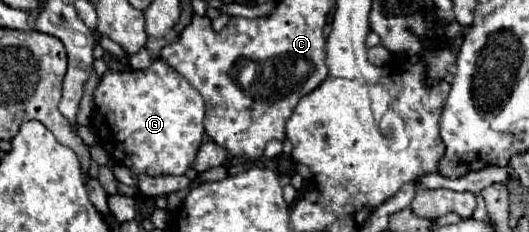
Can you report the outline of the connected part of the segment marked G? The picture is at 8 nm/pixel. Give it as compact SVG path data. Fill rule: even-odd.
M154 60L150 68L138 72L106 72L94 92L94 106L96 108L92 126L96 128L102 144L110 150L112 156L118 158L118 162L126 164L134 174L184 174L202 144L204 100L182 74L178 74L162 60Z

